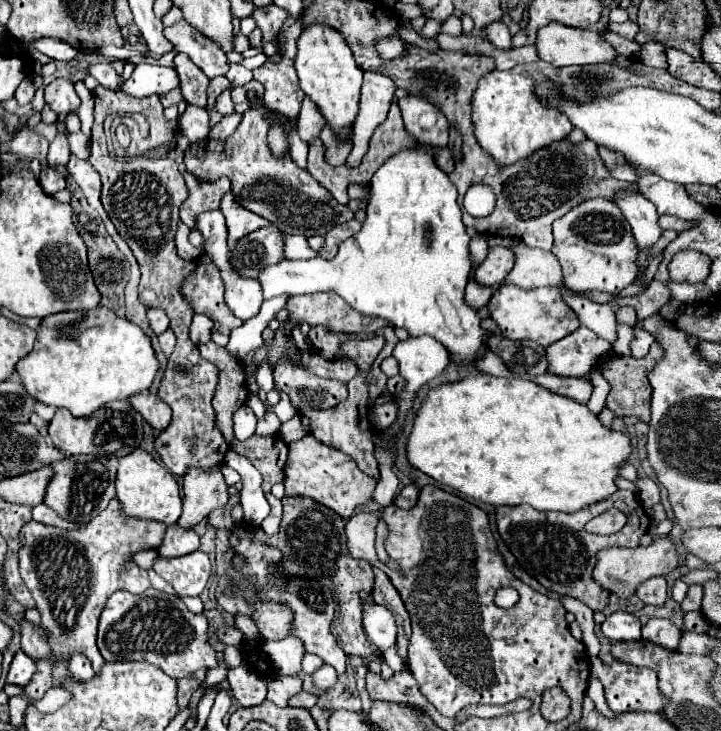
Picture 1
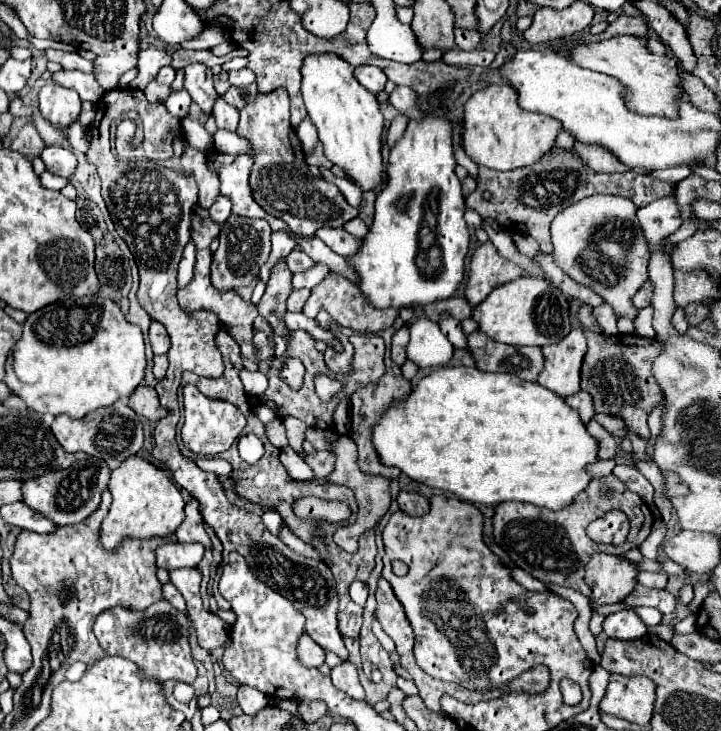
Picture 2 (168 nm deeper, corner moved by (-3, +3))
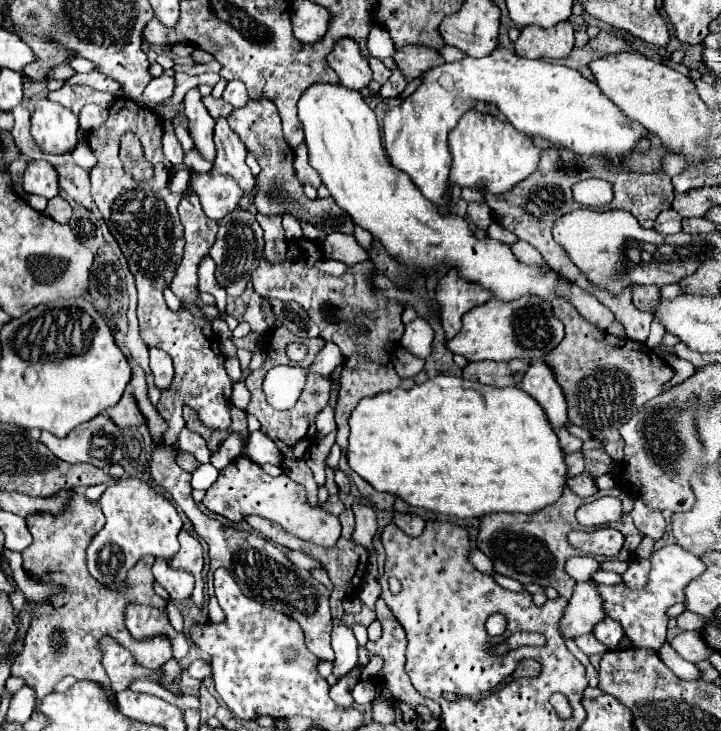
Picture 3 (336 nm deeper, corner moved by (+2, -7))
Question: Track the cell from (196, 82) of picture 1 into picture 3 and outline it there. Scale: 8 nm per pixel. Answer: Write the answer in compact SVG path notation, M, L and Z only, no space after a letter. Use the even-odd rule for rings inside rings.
M192 88L186 92L184 98L184 108L188 116L188 128L190 136L200 150L200 154L206 160L214 160L214 142L212 142L212 132L214 132L214 118L206 112L206 106L202 104L202 94L198 88Z

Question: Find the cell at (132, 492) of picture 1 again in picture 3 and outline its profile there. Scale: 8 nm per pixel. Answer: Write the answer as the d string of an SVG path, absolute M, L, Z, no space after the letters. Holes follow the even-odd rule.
M136 476L120 478L104 490L100 496L100 506L106 516L104 528L94 536L90 542L90 548L86 550L86 562L90 574L102 582L102 584L114 584L122 582L126 578L126 572L142 558L142 556L156 556L170 560L180 544L178 544L178 532L182 530L182 520L170 500L166 500L162 494L158 494L150 484Z

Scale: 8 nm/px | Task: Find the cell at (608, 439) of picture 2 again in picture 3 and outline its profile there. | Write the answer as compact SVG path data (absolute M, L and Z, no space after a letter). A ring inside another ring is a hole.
M578 450L574 454L566 454L566 464L568 464L568 478L584 472L584 454L582 454L582 450Z

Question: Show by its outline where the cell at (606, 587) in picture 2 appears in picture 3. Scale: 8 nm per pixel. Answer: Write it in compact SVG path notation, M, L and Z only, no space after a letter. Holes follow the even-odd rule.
M586 580L576 582L574 596L568 602L564 618L560 622L560 630L564 638L578 638L582 634L592 632L594 624L606 618L602 610L602 596L598 592L598 582Z

